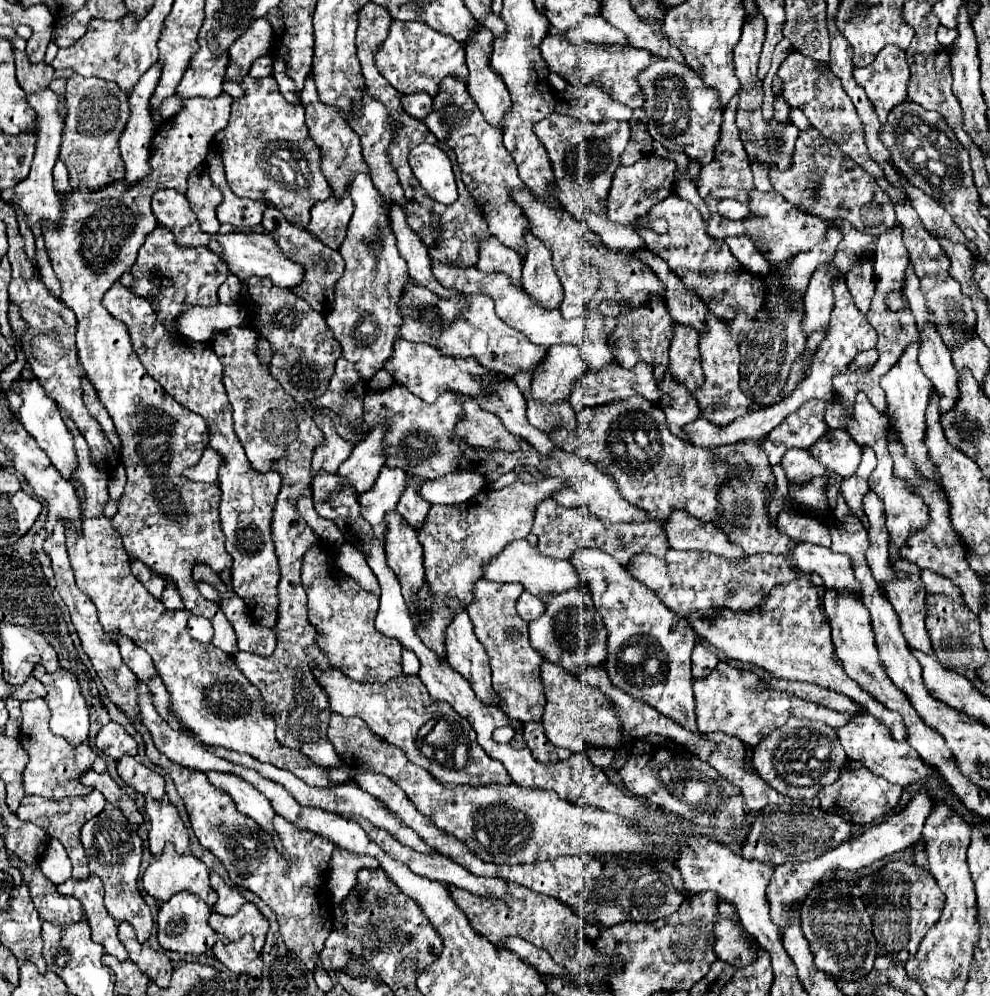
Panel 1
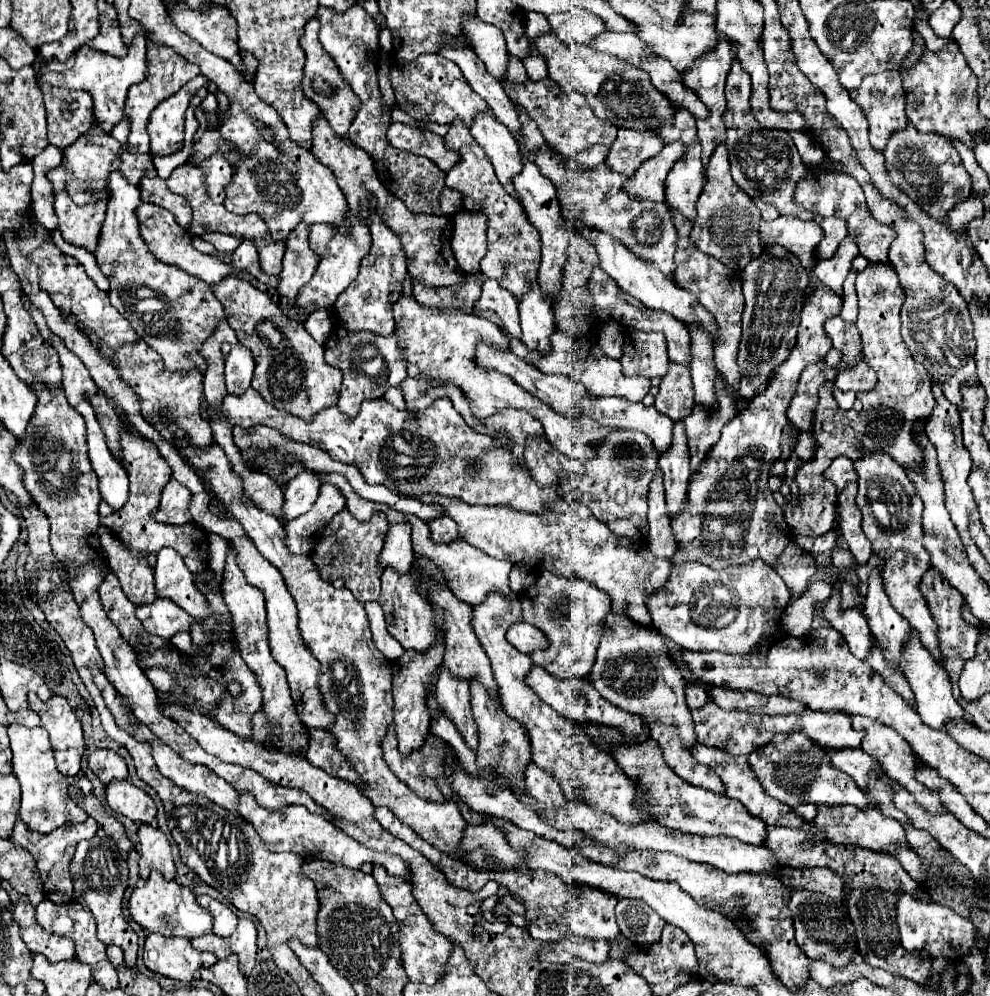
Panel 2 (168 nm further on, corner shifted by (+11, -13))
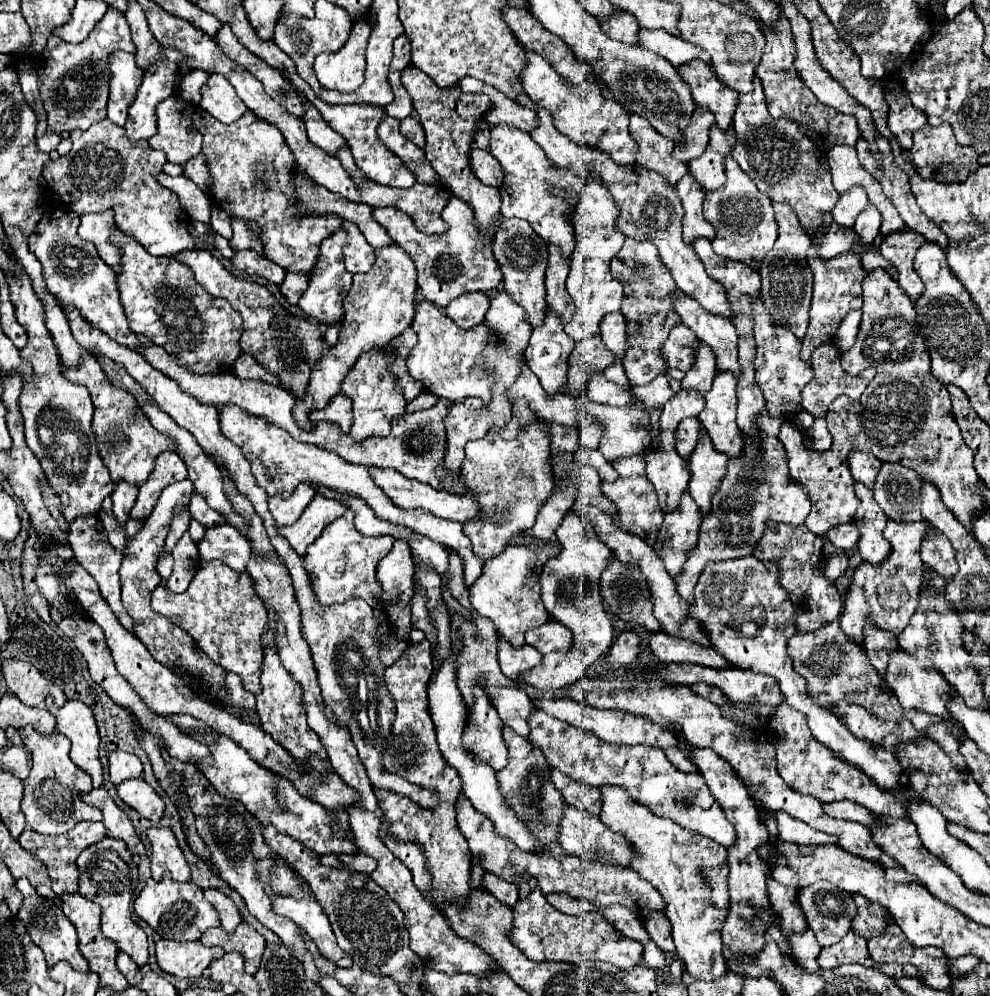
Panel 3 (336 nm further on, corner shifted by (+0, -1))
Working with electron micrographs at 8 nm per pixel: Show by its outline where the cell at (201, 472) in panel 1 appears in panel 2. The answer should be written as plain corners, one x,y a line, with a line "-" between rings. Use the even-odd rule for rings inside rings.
170,480
168,486
162,492
160,506
154,512
156,522
160,524
172,524
172,526
182,526
192,520
188,504
190,504
192,494
188,492
186,486
182,486
176,480

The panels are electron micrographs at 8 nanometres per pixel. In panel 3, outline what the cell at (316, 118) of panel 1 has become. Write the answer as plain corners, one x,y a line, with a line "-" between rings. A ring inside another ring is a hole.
337,228
329,238
325,238
321,242
319,262
317,262
317,266
309,278
309,288
305,290
305,294
299,300
299,308
307,316
311,316
323,324
333,324
333,322
343,318
341,302
351,288
351,276
353,276
351,272
347,272
345,262
343,262
343,248
345,246
347,246
347,230
345,228

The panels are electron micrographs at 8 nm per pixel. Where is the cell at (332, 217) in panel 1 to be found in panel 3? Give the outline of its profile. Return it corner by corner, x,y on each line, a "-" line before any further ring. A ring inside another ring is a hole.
287,272
283,284
281,284
281,292
283,296
287,296
287,300
291,304
297,304
299,298
303,296
303,292
307,290
307,274
303,272

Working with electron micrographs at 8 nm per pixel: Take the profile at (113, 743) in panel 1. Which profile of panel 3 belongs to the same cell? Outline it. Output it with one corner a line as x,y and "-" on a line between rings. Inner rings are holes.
123,750
109,752
109,776
115,786
127,778
135,778
135,776
139,778
141,772
143,772
141,760
135,754

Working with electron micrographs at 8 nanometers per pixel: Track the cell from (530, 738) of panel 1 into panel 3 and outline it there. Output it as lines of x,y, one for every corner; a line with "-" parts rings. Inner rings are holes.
551,770
551,782
561,792
565,804
571,804
579,810
587,810
591,814
601,812
603,802
601,802
601,790
599,788
583,786
583,782
571,782
571,778
567,778
559,770

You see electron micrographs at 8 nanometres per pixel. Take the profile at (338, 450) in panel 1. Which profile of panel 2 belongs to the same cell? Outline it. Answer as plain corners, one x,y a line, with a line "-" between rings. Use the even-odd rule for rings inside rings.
312,472
298,474
284,488
284,522
290,522
302,514
306,514
318,498
320,480

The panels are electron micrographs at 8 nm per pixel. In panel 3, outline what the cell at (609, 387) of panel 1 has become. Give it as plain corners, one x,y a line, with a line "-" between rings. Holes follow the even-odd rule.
685,418
683,422
679,422
675,430
675,450
681,458
691,456
691,450
695,448
699,432
701,432
701,424
697,418

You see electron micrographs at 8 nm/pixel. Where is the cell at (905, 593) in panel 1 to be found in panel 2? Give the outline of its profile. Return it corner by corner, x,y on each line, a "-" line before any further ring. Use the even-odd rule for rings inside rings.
912,632
912,640
904,650
904,658
900,660
902,664
902,672
908,678
912,692
916,696
916,708
918,714
922,718
924,724
928,724
934,730
946,730
946,722
952,718
964,718
966,722
974,724
972,716
968,712
962,710
962,706
956,702
956,698
952,696
952,684
950,684
950,676
946,674
944,668
940,668
936,664
936,660
932,658
932,654
928,654
928,650
924,650
924,646
920,646
920,640
916,638
916,634

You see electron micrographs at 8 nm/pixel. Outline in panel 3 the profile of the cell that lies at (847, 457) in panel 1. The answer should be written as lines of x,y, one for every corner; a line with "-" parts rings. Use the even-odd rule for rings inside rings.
849,452
847,462
849,462
849,470
851,470
853,478
863,482
867,488
871,488
873,480
875,480
875,474
877,474
877,470
881,466
881,460
877,460
873,454

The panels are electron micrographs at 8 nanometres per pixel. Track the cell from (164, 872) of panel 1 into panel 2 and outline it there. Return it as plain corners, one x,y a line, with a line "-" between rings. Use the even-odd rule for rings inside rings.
152,870
150,878
144,882
144,886
134,888
128,904
130,916
134,922
138,922
144,930
158,932
166,938
182,936
182,938
194,938
212,932
212,916
196,902
196,896
188,886
178,884
176,880
166,882
160,872

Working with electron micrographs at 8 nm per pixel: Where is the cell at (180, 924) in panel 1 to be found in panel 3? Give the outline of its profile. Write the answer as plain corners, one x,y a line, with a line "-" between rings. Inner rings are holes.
161,938
155,944
155,958
163,972
173,974
177,978
197,978
203,970
225,954
223,948
211,946
207,948
199,940
195,942
177,942

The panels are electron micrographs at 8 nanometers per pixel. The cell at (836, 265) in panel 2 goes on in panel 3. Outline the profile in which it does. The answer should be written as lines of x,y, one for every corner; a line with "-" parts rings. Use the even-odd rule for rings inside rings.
867,206
859,216
857,216
857,222
853,226
855,234
859,234
859,240
857,240
857,250
853,252
863,252
871,246
871,242
875,240
875,236
879,234
879,226
881,226
881,216
879,212
875,210
875,206

